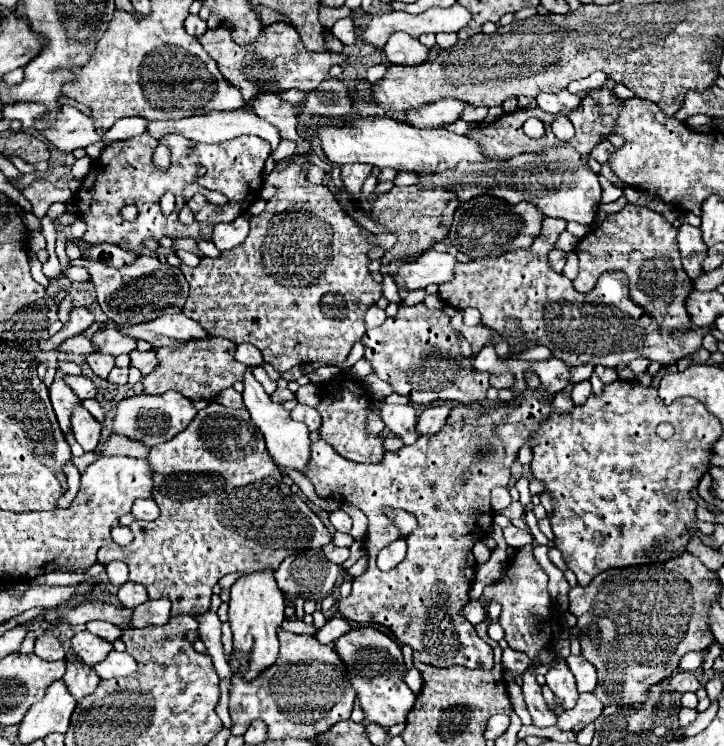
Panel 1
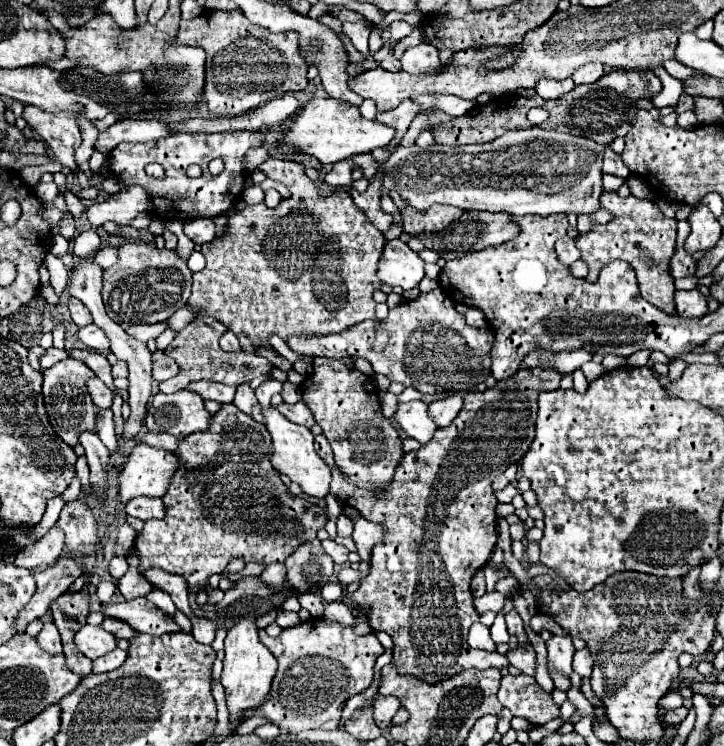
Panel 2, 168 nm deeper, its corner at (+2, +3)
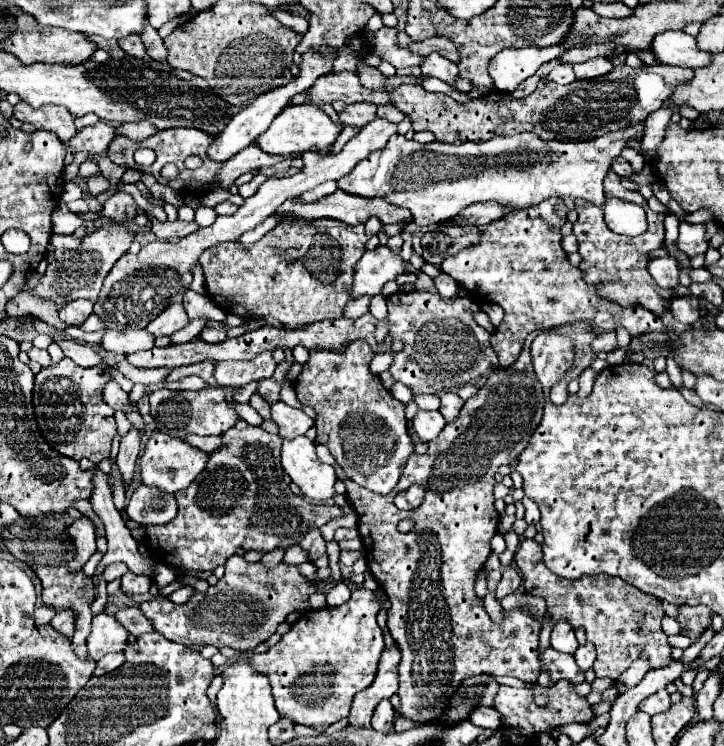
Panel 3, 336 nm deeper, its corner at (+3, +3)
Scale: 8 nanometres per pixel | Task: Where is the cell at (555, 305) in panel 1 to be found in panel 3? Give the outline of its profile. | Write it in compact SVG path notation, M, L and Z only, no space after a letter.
M557 197L541 201L539 205L529 207L529 209L511 211L509 215L505 215L489 225L477 227L481 233L481 241L473 247L459 251L455 257L447 257L441 265L441 271L451 275L471 297L477 297L479 303L497 303L505 309L505 319L495 329L495 337L491 337L491 347L495 349L501 367L509 367L515 363L517 355L521 353L521 343L525 341L525 337L531 331L551 329L551 327L575 323L581 319L591 321L595 325L597 335L601 335L605 331L613 331L613 329L617 329L617 325L623 325L631 337L637 337L643 333L653 333L653 331L667 333L667 327L663 325L663 321L657 315L653 315L651 311L645 311L643 307L625 309L613 301L601 299L595 293L595 287L589 287L581 279L581 271L567 261L567 253L561 247L561 227L565 225L565 221L567 221L567 207Z

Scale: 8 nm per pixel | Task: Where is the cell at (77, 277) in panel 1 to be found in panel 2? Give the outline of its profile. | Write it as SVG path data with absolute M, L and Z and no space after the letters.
M107 246L97 251L94 261L103 269L107 269L116 263L117 257L118 248Z

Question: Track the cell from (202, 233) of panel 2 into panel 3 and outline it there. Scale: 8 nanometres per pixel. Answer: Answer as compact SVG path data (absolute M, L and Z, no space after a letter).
M153 219L151 221L151 233L157 237L157 239L171 239L171 237L185 237L193 231L197 231L199 225L195 221L191 223L185 223L185 221L157 221Z

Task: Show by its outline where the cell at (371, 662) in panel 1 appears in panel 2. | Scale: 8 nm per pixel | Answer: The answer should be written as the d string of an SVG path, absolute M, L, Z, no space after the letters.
M378 695L374 699L374 721L376 721L376 725L380 729L386 729L400 707L402 707L402 703L400 703L398 697L394 697L394 695Z

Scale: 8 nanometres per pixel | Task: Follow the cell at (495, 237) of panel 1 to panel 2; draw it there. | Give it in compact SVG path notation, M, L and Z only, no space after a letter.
M466 211L462 213L462 217L454 223L450 223L450 227L446 227L446 231L434 233L432 239L432 249L440 253L440 257L444 259L454 259L454 257L462 257L464 253L470 251L480 251L486 247L496 247L502 245L510 239L514 239L520 233L518 223L512 219L510 213L490 213L490 211Z

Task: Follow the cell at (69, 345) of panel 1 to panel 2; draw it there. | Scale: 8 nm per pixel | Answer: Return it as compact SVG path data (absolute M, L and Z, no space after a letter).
M94 323L82 327L82 329L78 331L78 339L80 339L86 347L90 347L90 349L94 349L94 351L100 351L100 353L108 353L108 351L110 351L110 341L108 341L108 337L106 337L104 331L102 331L98 325L94 325Z

